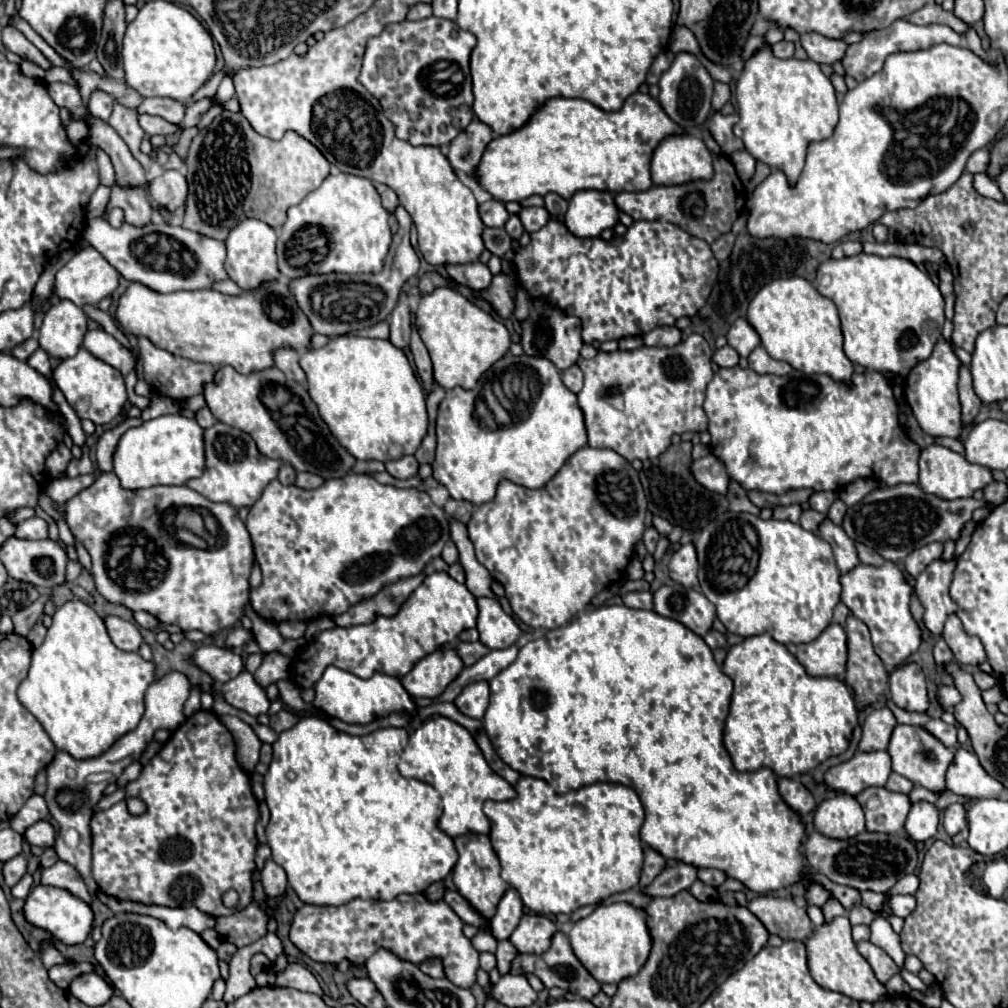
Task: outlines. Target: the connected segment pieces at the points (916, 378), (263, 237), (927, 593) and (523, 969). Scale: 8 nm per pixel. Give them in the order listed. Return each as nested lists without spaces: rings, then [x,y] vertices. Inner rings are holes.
[[[939,340],[933,348],[933,354],[917,364],[905,382],[907,402],[913,408],[913,414],[919,420],[919,426],[931,436],[949,436],[959,438],[963,432],[961,420],[961,404],[957,398],[957,368],[961,366],[959,358],[951,350],[947,340]]]
[[[253,218],[239,222],[231,232],[229,238],[225,240],[227,246],[227,260],[225,260],[225,270],[229,278],[243,290],[253,290],[261,286],[261,282],[271,282],[281,276],[279,266],[277,266],[277,234],[271,226],[265,226],[265,222],[257,222]]]
[[[955,558],[933,560],[915,580],[917,596],[925,608],[923,620],[933,634],[941,634],[947,616],[957,610],[957,604],[949,596],[949,582],[953,580],[955,566]]]
[[[557,930],[553,934],[553,940],[551,940],[551,948],[543,954],[517,954],[515,960],[511,962],[511,974],[517,974],[517,976],[527,976],[527,974],[535,974],[543,984],[545,988],[553,988],[553,986],[559,986],[559,988],[565,988],[569,990],[571,994],[579,996],[579,998],[585,998],[585,1000],[591,1000],[599,990],[601,990],[601,984],[583,968],[583,964],[577,960],[577,956],[573,954],[571,950],[571,944],[569,944],[569,938],[567,934],[563,934],[561,930]]]

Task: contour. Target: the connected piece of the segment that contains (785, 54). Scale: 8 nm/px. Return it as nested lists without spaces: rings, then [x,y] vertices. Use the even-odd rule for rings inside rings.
[[[781,40],[781,42],[773,44],[771,48],[773,48],[773,54],[777,54],[779,58],[791,58],[795,54],[795,44],[787,42],[787,40]]]

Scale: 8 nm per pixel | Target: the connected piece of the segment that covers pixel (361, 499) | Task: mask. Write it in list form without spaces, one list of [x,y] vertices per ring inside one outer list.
[[[355,472],[327,480],[317,490],[303,490],[295,484],[283,486],[279,480],[273,480],[251,506],[245,524],[263,574],[261,586],[251,590],[251,606],[273,624],[281,620],[311,620],[317,616],[343,614],[349,606],[375,596],[385,586],[421,574],[433,558],[441,556],[449,540],[447,514],[433,504],[427,492],[385,486],[367,474]]]

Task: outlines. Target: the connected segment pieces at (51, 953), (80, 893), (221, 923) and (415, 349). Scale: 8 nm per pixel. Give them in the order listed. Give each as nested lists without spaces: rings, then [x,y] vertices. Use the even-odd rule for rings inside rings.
[[[45,946],[43,948],[43,952],[41,952],[41,960],[43,960],[43,964],[45,964],[45,968],[51,968],[51,966],[55,966],[55,964],[63,964],[63,962],[67,962],[55,948],[51,948],[51,946]]]
[[[59,860],[55,866],[45,868],[45,870],[41,872],[41,882],[47,884],[47,886],[63,888],[63,890],[71,892],[73,896],[81,898],[83,902],[87,902],[87,904],[91,906],[91,900],[93,900],[93,898],[91,898],[87,886],[85,886],[81,874],[79,874],[71,864],[67,864],[67,862],[61,862],[61,860]]]
[[[251,902],[241,912],[217,918],[215,930],[223,940],[243,948],[267,934],[267,914],[257,906],[257,902]]]
[[[411,324],[411,354],[413,354],[413,360],[415,360],[415,368],[419,372],[419,376],[423,378],[425,382],[425,392],[429,392],[431,384],[433,384],[433,368],[431,368],[431,358],[429,358],[429,352],[417,332],[417,326]]]

